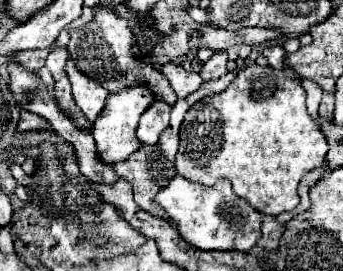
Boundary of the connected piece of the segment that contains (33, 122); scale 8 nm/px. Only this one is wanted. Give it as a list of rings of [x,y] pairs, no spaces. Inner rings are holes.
[[[20,111],[20,121],[18,121],[20,131],[34,131],[34,129],[50,129],[48,121],[30,113],[30,111]]]

